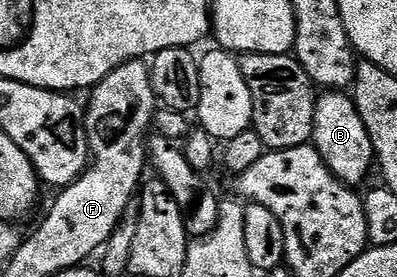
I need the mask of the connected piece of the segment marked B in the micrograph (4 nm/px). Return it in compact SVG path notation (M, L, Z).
M327 90L315 101L315 135L313 146L331 167L331 172L345 184L359 186L367 176L371 164L376 163L375 147L365 130L365 122L357 110L354 99L343 90Z

